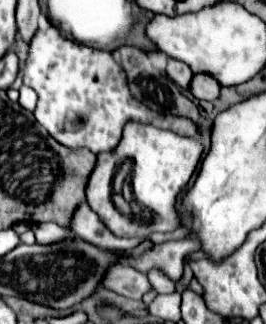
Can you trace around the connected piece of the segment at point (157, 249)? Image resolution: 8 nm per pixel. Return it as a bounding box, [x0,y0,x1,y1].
[126,240,196,284]

